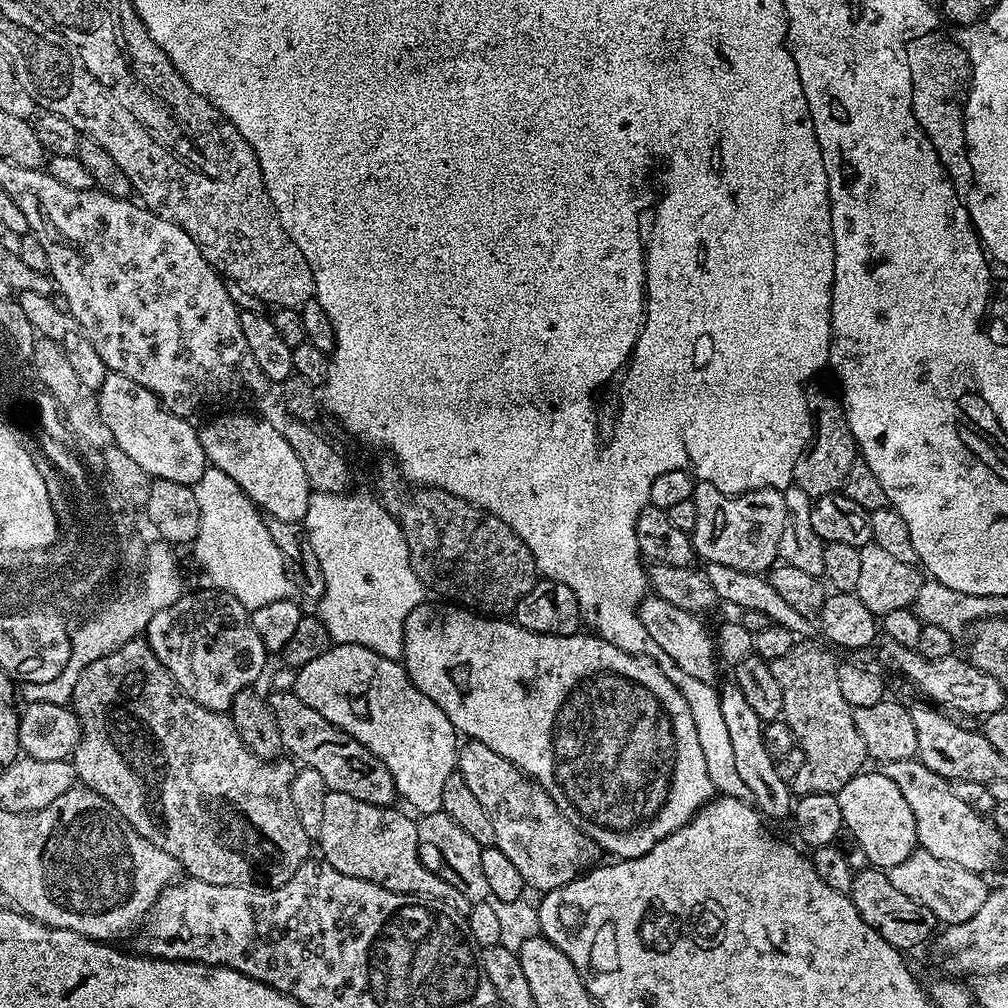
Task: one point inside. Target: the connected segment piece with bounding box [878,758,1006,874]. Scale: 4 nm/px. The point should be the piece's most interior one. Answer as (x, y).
(950, 829)

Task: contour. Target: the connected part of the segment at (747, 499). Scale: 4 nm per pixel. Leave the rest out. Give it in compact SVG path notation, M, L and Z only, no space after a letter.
M700 482L693 487L691 500L698 510L698 522L694 522L690 535L701 561L761 574L777 563L782 530L788 517L781 489L759 488L740 496L727 496L722 490Z

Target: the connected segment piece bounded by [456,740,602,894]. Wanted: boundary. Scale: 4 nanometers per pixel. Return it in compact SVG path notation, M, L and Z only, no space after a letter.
M477 740L461 743L458 748L456 767L462 774L462 778L466 778L470 791L478 797L478 802L482 802L486 814L490 814L490 822L494 826L495 846L514 862L515 869L522 874L525 885L529 889L537 888L537 893L543 894L561 888L574 882L585 872L591 872L601 863L602 850L592 841L592 838L585 832L578 831L557 810L552 799L546 794L546 790L542 790L542 786L538 786L531 776L526 775L521 768L514 766L506 758L502 758L502 754L494 754L490 746Z

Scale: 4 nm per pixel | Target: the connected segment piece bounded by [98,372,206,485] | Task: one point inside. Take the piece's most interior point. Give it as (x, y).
(164, 444)

